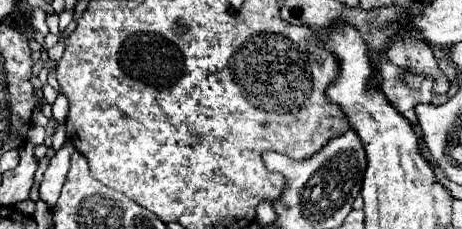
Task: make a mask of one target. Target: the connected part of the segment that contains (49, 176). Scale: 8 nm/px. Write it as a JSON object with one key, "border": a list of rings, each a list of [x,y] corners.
{"border":[[[65,144],[49,162],[49,166],[44,173],[43,181],[39,187],[40,199],[45,201],[50,207],[54,207],[59,200],[61,188],[65,184],[65,176],[69,172],[69,158],[71,152],[75,152],[73,144]]]}

